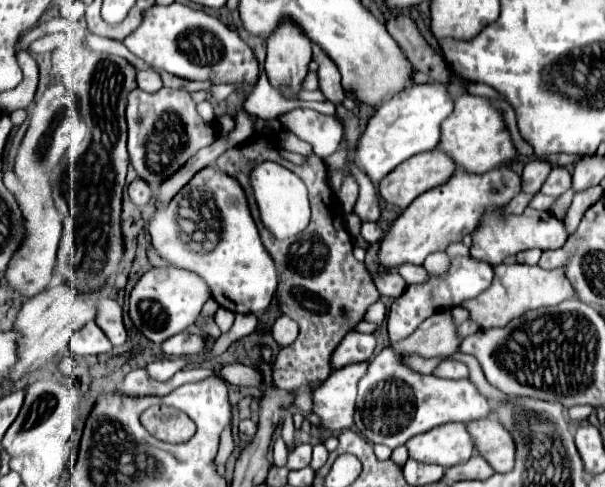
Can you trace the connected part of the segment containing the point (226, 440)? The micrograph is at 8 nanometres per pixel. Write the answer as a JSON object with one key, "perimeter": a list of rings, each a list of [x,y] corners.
{"perimeter":[[[231,424],[221,434],[220,445],[214,459],[216,466],[225,464],[234,449],[234,442],[231,434]]]}

